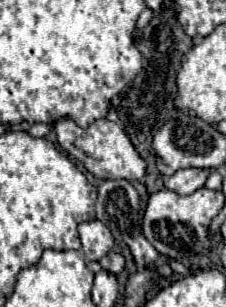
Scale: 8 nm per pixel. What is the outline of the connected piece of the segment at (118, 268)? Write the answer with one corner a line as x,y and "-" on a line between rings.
110,251
106,257
102,257
102,261
98,261
100,265
102,265
102,269
106,269
106,271
110,271
110,273
114,273
114,275
118,275
118,273
122,273
122,269
124,269
124,257
122,255
118,255
118,253
114,253
114,251

